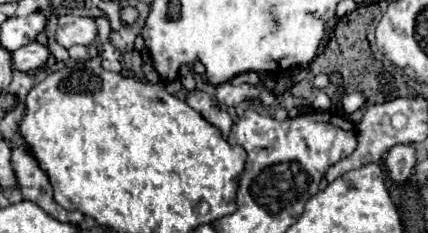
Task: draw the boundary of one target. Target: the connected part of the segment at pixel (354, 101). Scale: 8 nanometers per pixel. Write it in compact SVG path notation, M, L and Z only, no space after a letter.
M346 93L346 95L342 95L342 107L344 107L346 113L354 113L364 103L366 103L366 97L362 93Z

